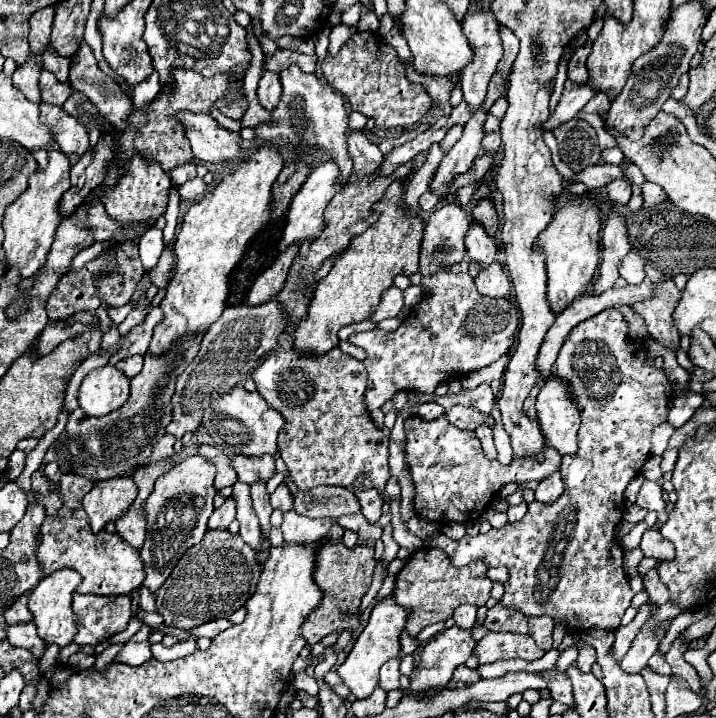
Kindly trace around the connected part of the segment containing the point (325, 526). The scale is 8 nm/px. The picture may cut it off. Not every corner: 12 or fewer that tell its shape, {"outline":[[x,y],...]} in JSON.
{"outline":[[289,510],[281,530],[287,542],[323,540],[333,520],[311,520]]}

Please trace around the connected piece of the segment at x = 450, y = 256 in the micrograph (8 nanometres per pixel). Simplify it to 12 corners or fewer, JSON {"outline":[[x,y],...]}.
{"outline":[[437,208],[425,224],[419,272],[461,262],[469,218]]}

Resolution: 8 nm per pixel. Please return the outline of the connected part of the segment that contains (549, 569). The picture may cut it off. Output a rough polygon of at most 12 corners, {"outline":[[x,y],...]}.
{"outline":[[615,308],[555,360],[581,410],[553,504],[425,546],[505,566],[501,604],[617,630],[613,532],[673,388]]}

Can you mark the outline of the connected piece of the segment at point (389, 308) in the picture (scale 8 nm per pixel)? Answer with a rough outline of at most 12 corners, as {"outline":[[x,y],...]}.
{"outline":[[395,286],[381,294],[371,322],[393,318],[403,308],[403,292]]}

